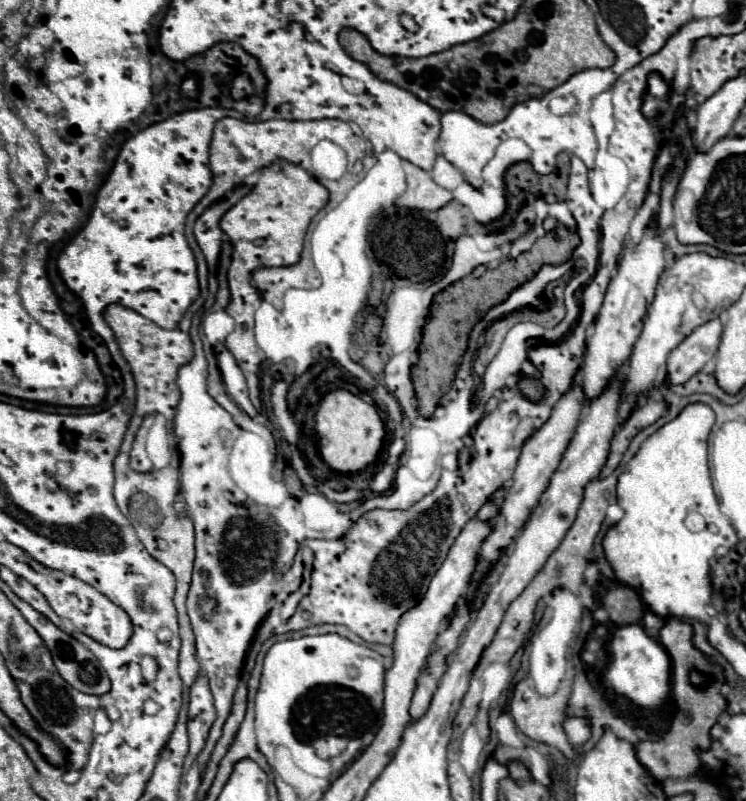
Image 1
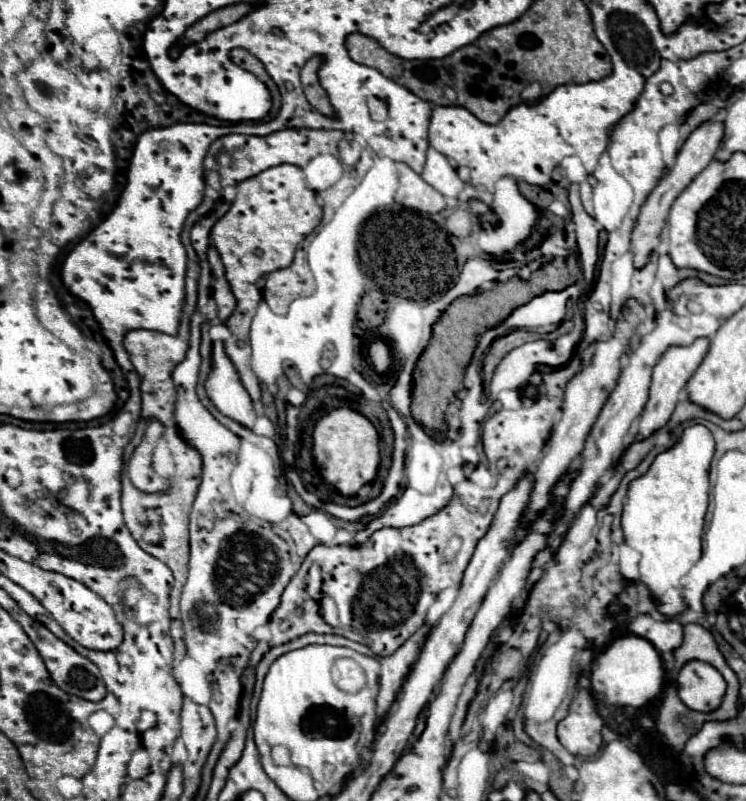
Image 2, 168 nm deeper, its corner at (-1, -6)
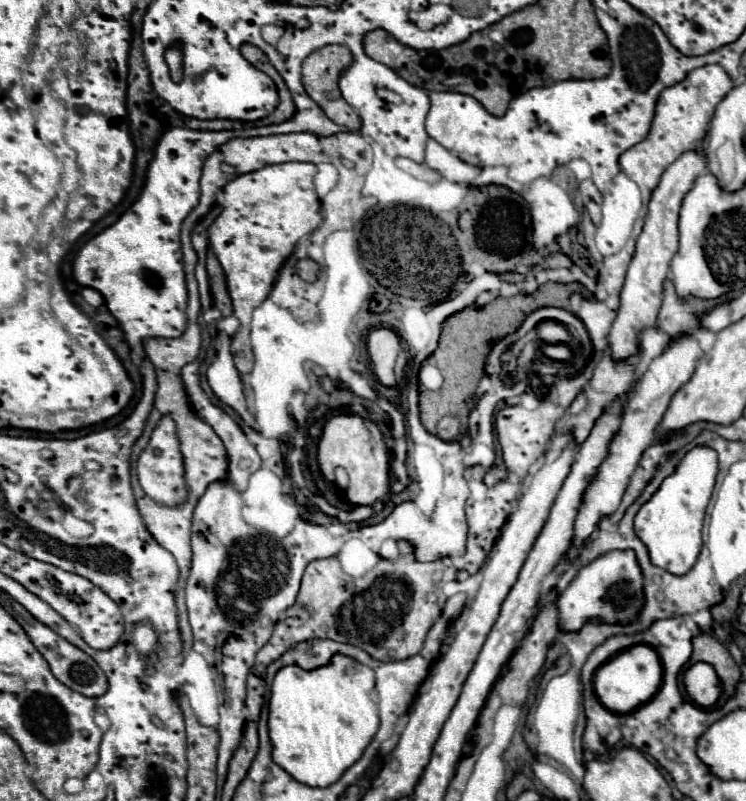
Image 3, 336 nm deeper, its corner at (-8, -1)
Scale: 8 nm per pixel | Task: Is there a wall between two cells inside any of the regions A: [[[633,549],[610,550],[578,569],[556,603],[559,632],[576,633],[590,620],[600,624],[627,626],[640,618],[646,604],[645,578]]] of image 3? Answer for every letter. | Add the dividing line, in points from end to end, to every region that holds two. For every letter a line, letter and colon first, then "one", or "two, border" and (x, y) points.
A: one

